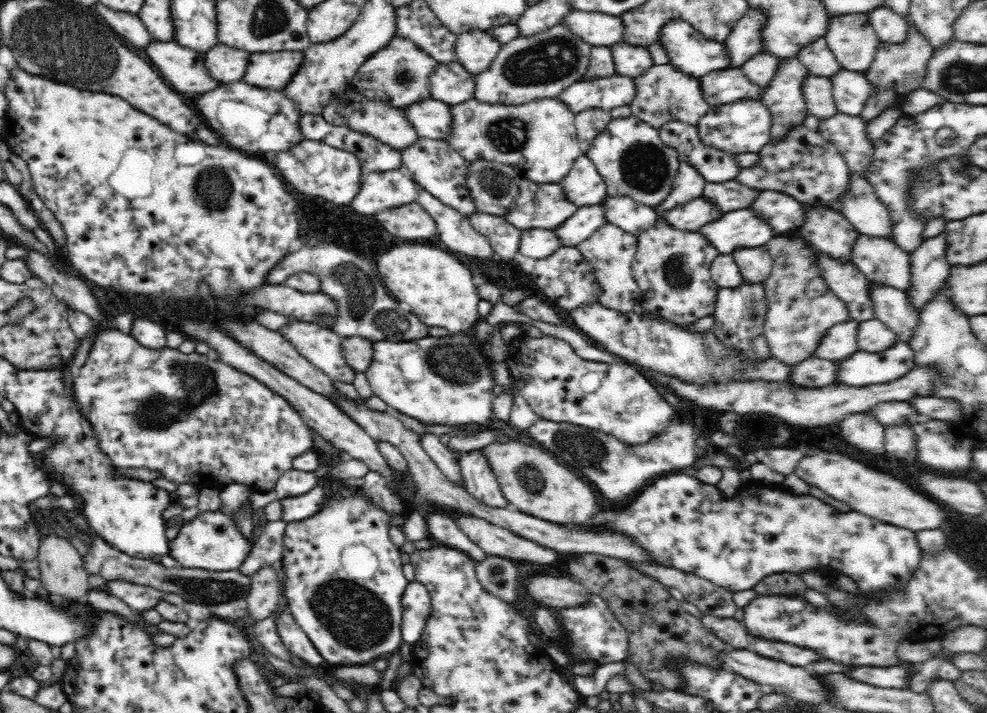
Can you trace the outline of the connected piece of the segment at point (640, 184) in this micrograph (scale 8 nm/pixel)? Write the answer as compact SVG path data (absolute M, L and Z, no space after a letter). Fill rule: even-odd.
M634 115L612 119L585 154L601 174L608 196L629 197L648 207L659 206L670 195L681 163L678 151L660 139L659 129Z

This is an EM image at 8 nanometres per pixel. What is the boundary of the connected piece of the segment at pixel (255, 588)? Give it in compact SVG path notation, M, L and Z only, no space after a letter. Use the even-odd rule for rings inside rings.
M273 565L264 566L251 576L247 612L255 621L268 618L281 600L281 589Z

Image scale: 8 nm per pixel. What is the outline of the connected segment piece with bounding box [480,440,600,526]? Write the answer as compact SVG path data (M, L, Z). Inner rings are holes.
M511 440L504 443L491 443L484 448L484 455L494 471L502 494L508 499L510 507L520 512L542 518L542 520L561 525L584 525L600 510L596 492L580 480L578 474L560 466L560 462L547 450Z

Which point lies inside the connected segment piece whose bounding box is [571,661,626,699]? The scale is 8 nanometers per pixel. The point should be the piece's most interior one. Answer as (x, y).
(586, 686)

